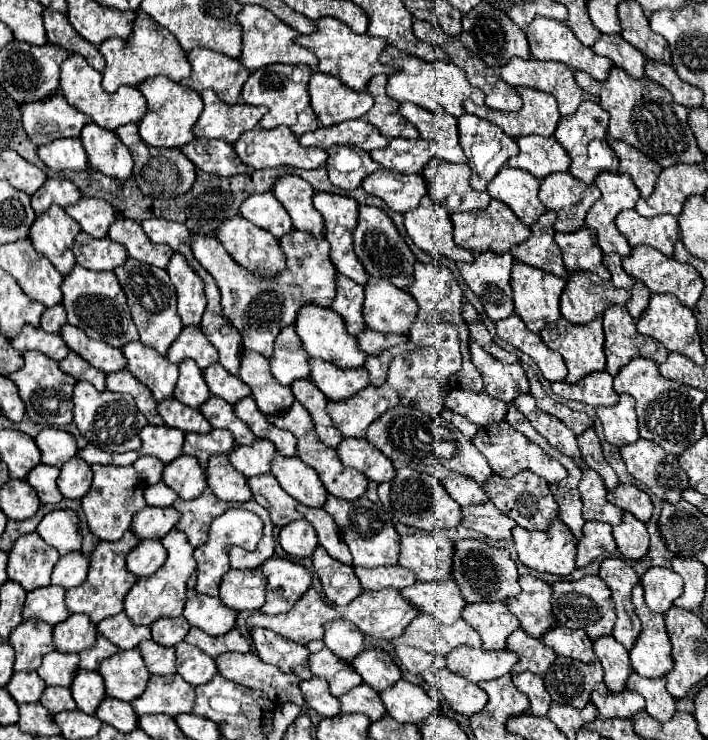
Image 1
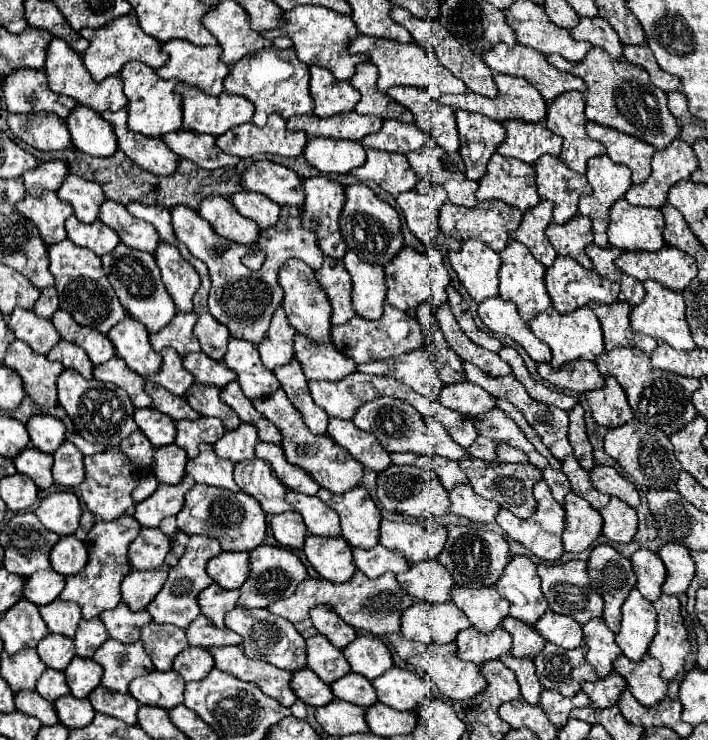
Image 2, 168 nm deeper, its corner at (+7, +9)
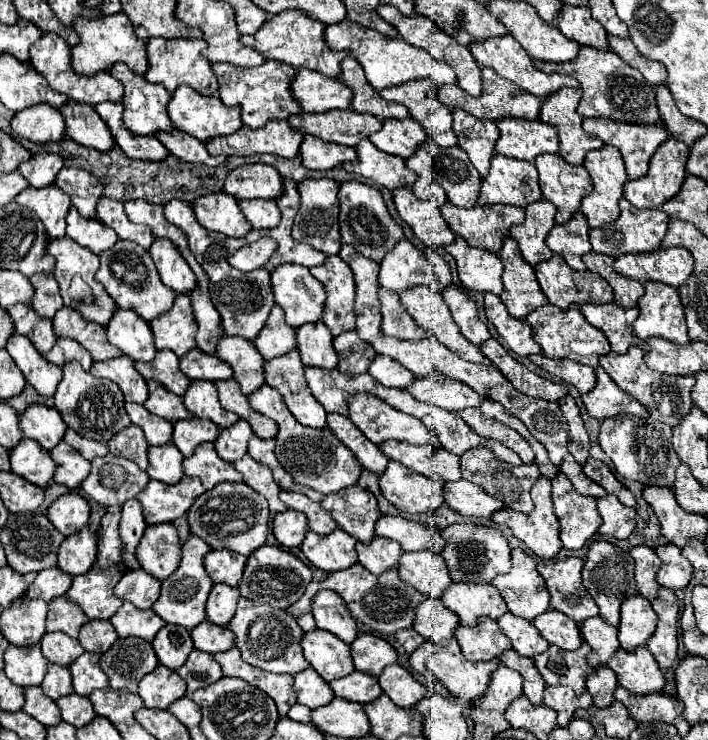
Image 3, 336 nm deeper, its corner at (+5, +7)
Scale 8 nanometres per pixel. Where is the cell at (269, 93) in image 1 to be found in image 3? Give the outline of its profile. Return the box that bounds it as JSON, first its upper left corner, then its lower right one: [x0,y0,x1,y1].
[212,60,302,128]

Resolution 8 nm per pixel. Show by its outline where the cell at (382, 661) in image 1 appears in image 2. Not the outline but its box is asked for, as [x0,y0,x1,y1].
[344,634,394,680]

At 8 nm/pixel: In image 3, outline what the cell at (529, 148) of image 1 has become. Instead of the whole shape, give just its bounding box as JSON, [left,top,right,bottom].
[494,118,558,162]

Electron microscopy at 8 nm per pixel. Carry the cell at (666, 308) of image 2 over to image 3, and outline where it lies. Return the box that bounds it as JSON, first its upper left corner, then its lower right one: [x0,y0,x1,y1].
[632,282,688,344]

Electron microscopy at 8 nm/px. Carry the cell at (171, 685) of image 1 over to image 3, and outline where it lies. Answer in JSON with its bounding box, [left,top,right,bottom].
[138,666,186,708]

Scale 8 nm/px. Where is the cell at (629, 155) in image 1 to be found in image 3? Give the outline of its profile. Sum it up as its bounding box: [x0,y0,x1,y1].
[584,118,670,178]

